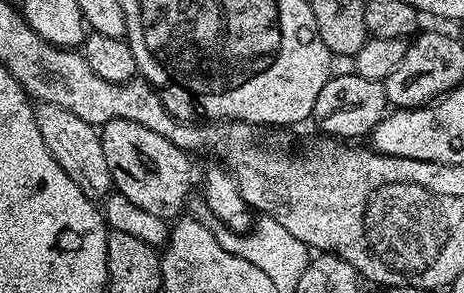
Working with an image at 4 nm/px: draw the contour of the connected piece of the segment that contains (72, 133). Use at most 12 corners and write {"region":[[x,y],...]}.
{"region":[[39,104],[36,127],[86,197],[113,177],[99,130],[64,107]]}

